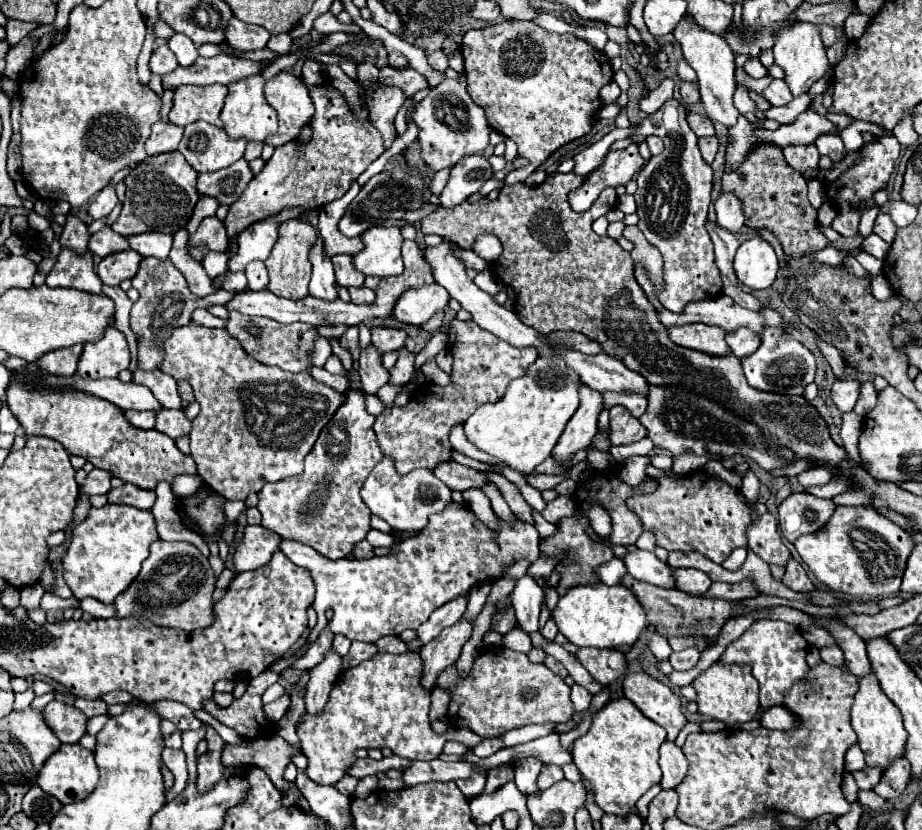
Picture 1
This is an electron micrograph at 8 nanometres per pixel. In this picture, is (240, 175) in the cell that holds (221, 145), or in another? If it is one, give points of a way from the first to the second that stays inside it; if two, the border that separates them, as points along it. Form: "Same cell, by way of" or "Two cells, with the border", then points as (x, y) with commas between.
Two cells, with the border (199, 173), (210, 173), (217, 172), (218, 170), (223, 170), (224, 168), (228, 168), (228, 166), (235, 164), (238, 160), (241, 160), (244, 157)

